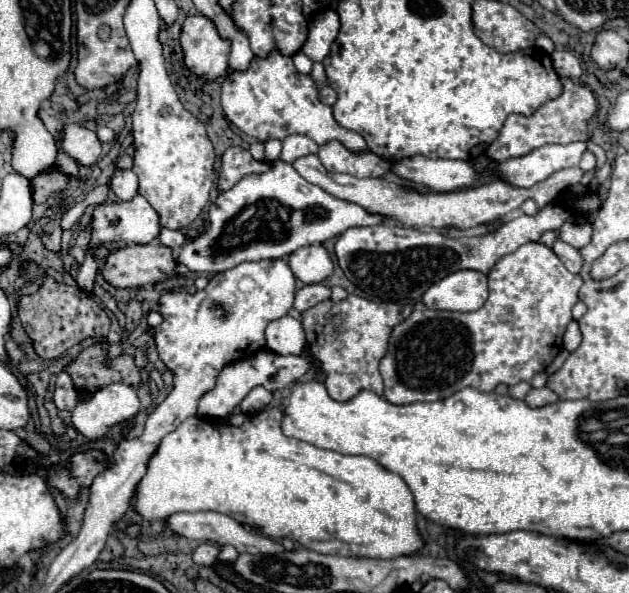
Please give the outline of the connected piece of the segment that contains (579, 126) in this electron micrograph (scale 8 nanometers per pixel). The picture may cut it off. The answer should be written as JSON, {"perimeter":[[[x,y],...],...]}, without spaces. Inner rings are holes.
{"perimeter":[[[561,79],[563,83],[563,93],[557,99],[547,101],[541,105],[531,117],[523,115],[509,115],[499,137],[489,145],[487,157],[495,161],[505,161],[513,157],[523,157],[531,153],[533,149],[547,145],[547,143],[575,143],[575,141],[589,141],[589,131],[587,123],[597,111],[597,101],[595,95],[591,93],[589,87],[573,83],[571,79]]]}

